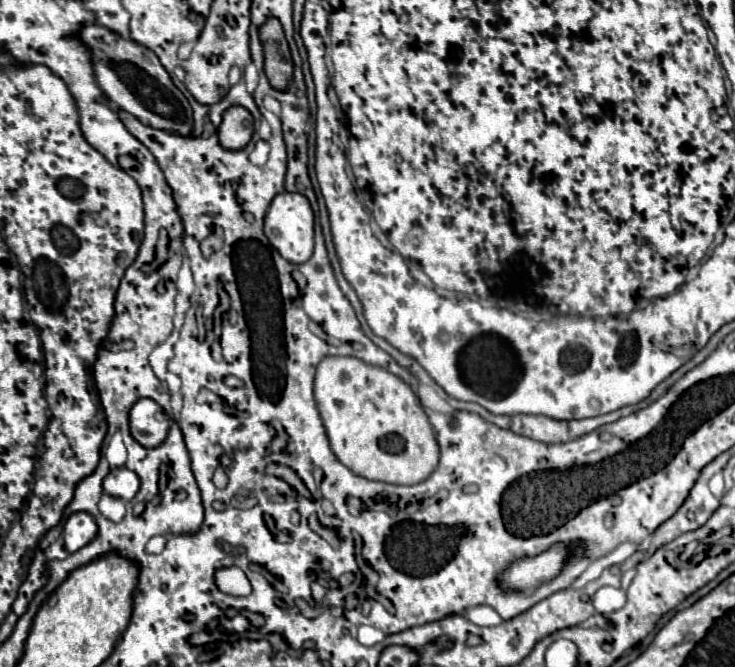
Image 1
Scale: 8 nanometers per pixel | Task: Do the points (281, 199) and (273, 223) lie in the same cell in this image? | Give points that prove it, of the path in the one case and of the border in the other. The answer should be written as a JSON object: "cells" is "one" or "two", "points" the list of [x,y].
{"cells":"one","points":[[282,211]]}

